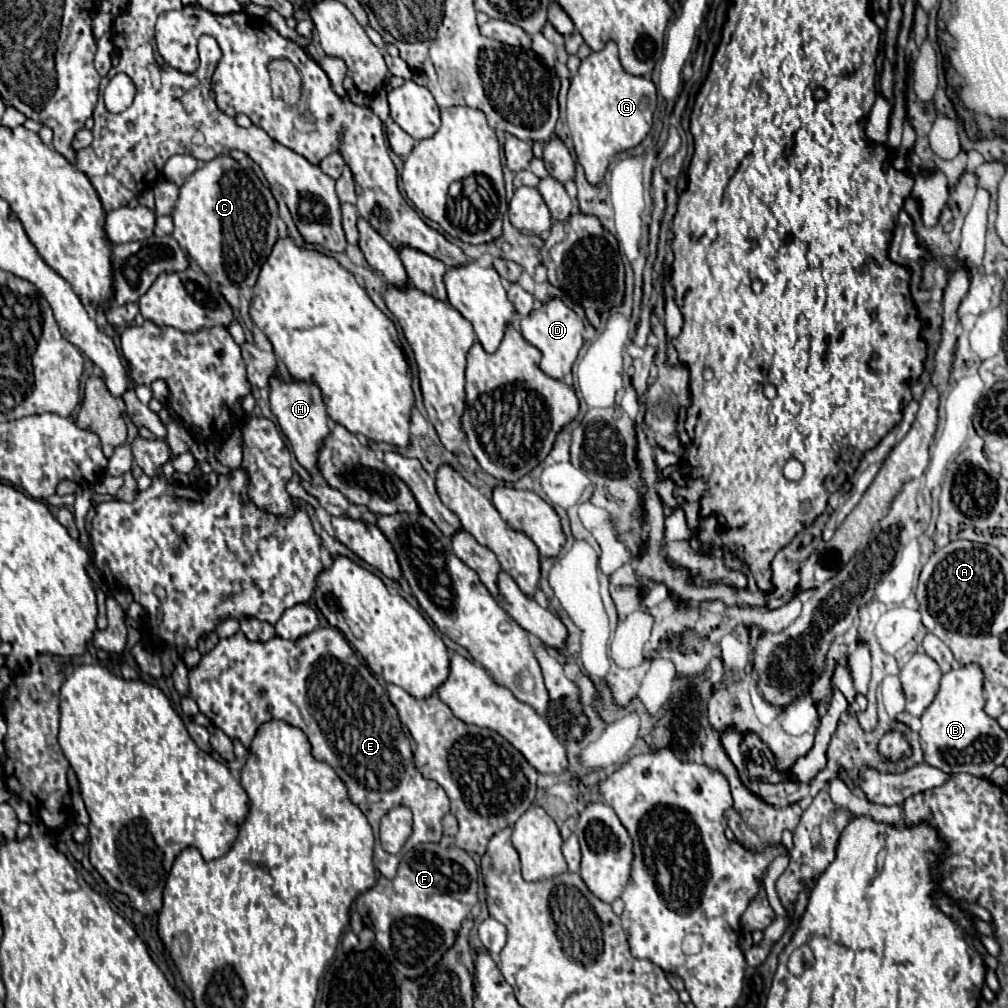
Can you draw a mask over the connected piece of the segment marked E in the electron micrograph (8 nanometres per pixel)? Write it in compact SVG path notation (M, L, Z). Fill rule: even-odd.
M319 627L309 637L301 637L301 641L285 641L281 637L273 637L273 641L267 643L251 643L241 631L229 639L221 639L213 651L201 657L201 663L197 669L189 671L189 685L191 685L191 699L197 701L199 711L211 719L213 725L217 725L225 735L237 737L245 749L251 749L251 741L257 735L259 727L269 721L285 721L297 729L301 729L307 735L307 741L311 745L311 753L315 759L325 761L333 767L337 777L345 783L349 799L365 813L369 819L369 825L373 827L375 835L375 855L373 863L375 869L387 877L393 879L399 867L401 857L385 853L379 845L379 821L381 817L391 809L399 805L407 805L413 809L413 837L411 847L419 843L439 843L443 837L443 825L441 819L449 813L449 799L441 785L437 785L431 779L425 779L415 763L411 753L411 743L407 735L403 733L403 727L399 725L397 709L389 699L385 699L387 691L379 685L379 681L371 675L367 665L359 661L355 651L345 641L343 633L339 629L331 627ZM289 657L297 657L301 667L299 671L291 671L287 665Z

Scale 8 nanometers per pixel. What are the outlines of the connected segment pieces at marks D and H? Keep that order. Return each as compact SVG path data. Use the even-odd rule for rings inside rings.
M553 299L545 303L539 311L533 311L529 317L521 319L521 335L541 353L541 371L557 381L563 381L571 375L571 367L583 347L583 321L569 309L563 301Z
M271 379L269 401L271 401L271 411L275 413L285 437L289 439L297 461L311 475L321 475L321 471L317 467L317 459L319 459L325 439L329 437L329 427L327 427L329 417L325 413L325 405L323 405L317 385L309 385L309 383L301 383L301 381L287 383L287 381L279 381L279 379Z

